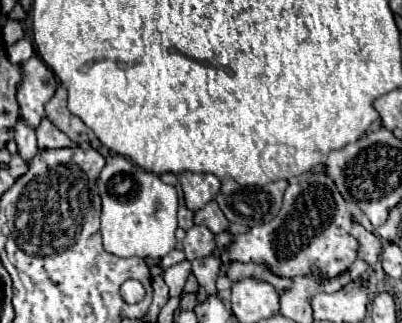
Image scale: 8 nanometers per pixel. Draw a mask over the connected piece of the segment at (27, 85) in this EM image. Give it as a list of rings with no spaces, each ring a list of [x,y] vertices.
[[[31,56],[23,66],[23,80],[17,86],[21,118],[27,126],[37,128],[45,118],[45,104],[57,90],[57,78],[43,60]]]

